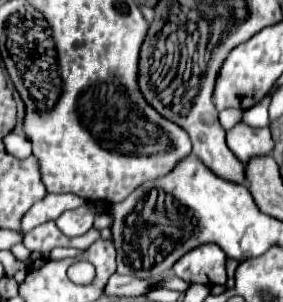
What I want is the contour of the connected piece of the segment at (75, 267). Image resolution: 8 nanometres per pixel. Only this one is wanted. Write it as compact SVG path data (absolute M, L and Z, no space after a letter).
M80 260L68 268L68 278L76 284L90 284L94 280L94 266Z

